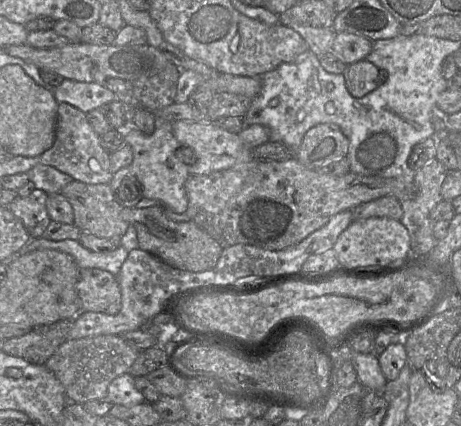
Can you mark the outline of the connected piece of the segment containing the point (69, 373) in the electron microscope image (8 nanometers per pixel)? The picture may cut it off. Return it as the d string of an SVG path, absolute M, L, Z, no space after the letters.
M97 335L64 341L49 357L45 366L54 373L63 385L67 401L84 404L89 400L104 399L110 382L128 372L138 353L139 349L131 346L120 335Z

